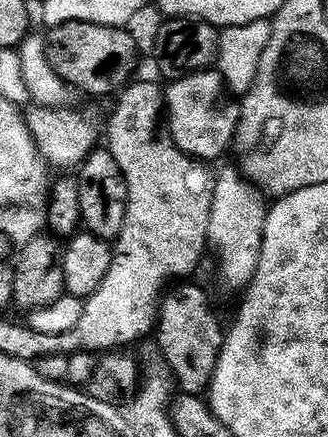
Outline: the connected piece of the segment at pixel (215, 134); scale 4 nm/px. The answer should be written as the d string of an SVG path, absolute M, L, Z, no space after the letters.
M214 67L185 73L182 77L173 78L165 86L164 120L170 130L170 138L189 157L210 163L213 157L218 157L225 149L231 148L234 128L238 125L238 105L230 101L221 105L222 93L224 94L222 76Z

